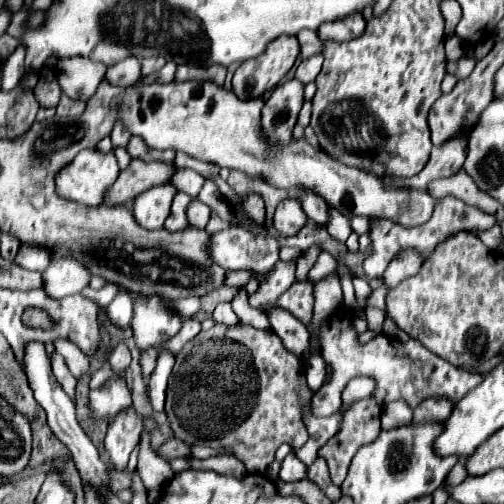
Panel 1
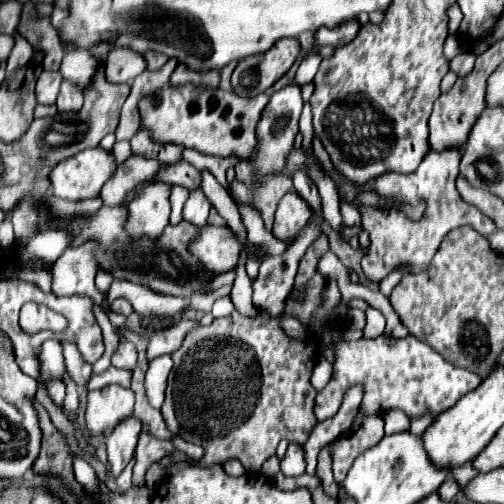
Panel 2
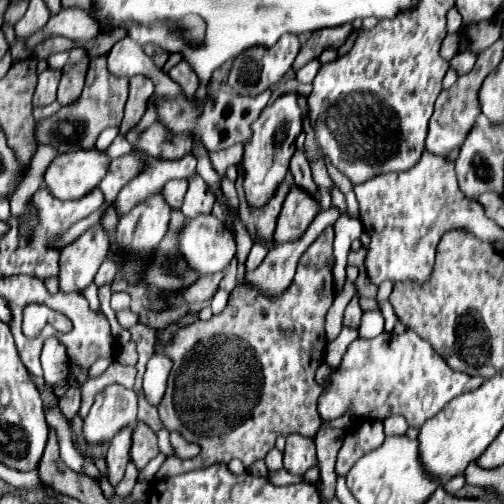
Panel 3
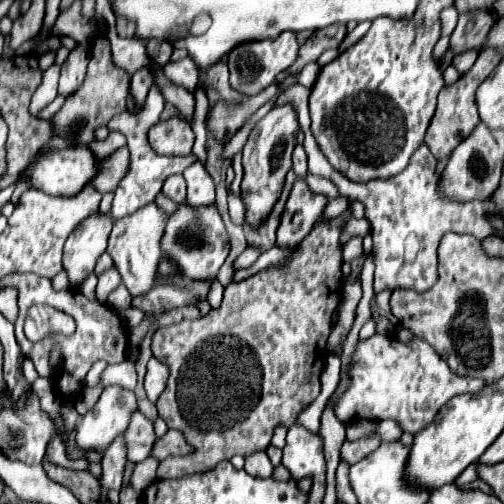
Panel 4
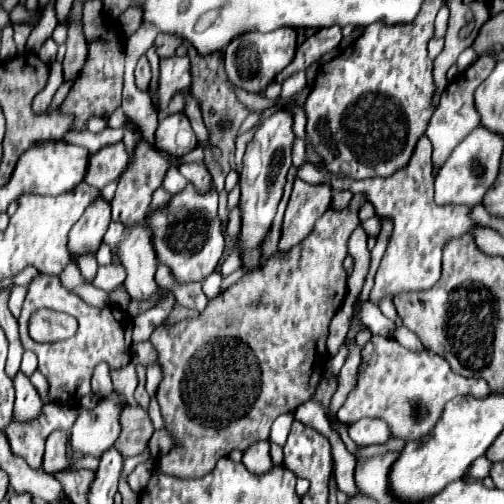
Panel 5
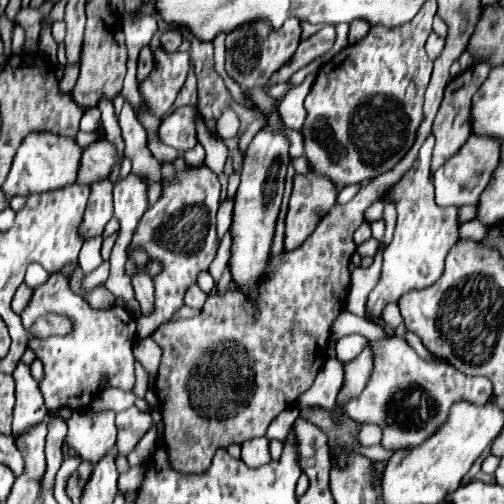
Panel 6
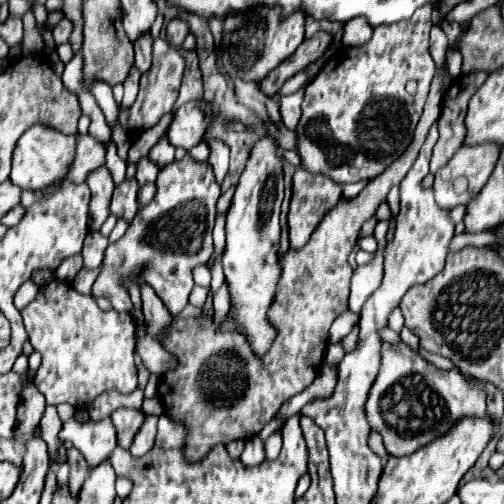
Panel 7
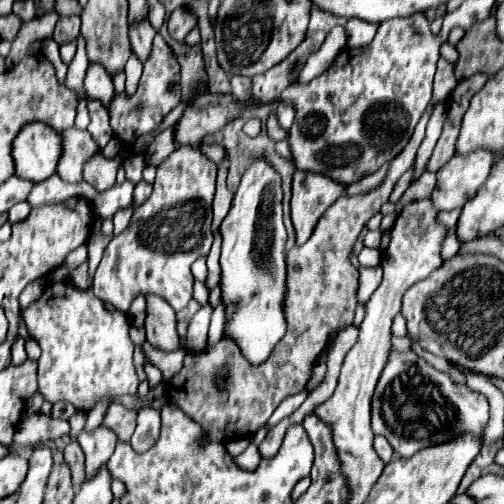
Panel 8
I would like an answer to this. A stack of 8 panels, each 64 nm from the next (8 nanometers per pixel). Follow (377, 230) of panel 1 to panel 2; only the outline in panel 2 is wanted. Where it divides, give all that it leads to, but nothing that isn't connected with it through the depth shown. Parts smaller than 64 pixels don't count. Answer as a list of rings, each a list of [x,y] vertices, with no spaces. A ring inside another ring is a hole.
[[[450,148],[448,152],[430,150],[414,172],[382,174],[360,186],[362,190],[376,192],[380,198],[388,202],[400,202],[400,204],[410,204],[410,206],[418,206],[424,202],[426,206],[420,220],[408,218],[400,206],[396,208],[392,206],[376,208],[376,206],[364,206],[364,204],[358,206],[362,214],[362,230],[370,234],[370,248],[362,258],[362,270],[370,282],[380,282],[394,270],[404,270],[410,274],[426,272],[442,242],[442,236],[446,236],[452,228],[468,224],[476,232],[480,232],[484,238],[488,238],[490,234],[498,230],[496,224],[488,216],[484,216],[476,206],[466,204],[460,198],[460,192],[456,190],[458,164],[460,164],[460,152],[456,148]]]

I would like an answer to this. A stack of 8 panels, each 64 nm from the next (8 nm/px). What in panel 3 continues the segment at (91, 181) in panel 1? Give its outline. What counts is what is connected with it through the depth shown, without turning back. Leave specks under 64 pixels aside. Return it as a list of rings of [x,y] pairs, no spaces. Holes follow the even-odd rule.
[[[96,148],[58,154],[44,172],[48,192],[60,200],[76,200],[96,188],[108,168],[108,156]]]

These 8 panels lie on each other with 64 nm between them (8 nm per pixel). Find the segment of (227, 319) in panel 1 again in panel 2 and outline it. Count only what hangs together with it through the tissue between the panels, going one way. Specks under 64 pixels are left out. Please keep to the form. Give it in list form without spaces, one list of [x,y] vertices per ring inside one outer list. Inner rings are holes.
[[[220,296],[220,298],[214,302],[214,306],[212,306],[212,316],[214,316],[214,318],[230,316],[232,310],[234,310],[234,306],[232,306],[230,296]]]

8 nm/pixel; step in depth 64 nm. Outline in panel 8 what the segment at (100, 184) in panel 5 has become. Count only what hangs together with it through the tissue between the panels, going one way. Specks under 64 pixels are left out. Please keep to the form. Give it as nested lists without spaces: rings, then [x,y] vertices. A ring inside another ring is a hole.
[[[68,128],[60,132],[62,138],[62,156],[58,162],[58,174],[66,182],[82,182],[82,164],[92,156],[92,152],[98,152],[96,142],[92,140],[90,132],[82,132],[76,128]]]

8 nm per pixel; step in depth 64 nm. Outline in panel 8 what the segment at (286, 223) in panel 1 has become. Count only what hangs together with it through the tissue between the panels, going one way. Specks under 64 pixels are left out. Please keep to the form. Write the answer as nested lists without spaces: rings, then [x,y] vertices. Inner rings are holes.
[[[296,170],[292,182],[292,222],[296,228],[296,244],[304,244],[312,236],[320,216],[344,192],[344,184],[324,174]]]

